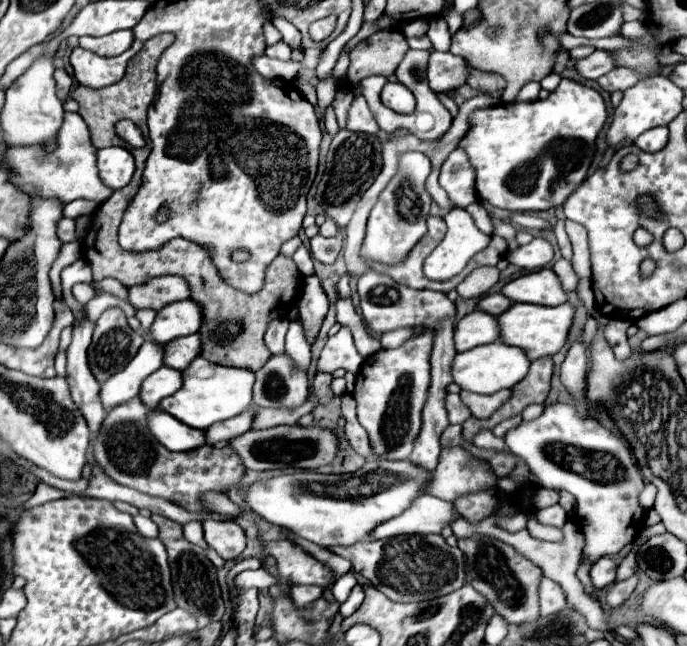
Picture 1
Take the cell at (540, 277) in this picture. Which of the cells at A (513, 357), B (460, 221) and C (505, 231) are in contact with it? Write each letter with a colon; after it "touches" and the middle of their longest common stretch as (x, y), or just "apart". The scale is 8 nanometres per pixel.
A: apart
B: apart
C: apart

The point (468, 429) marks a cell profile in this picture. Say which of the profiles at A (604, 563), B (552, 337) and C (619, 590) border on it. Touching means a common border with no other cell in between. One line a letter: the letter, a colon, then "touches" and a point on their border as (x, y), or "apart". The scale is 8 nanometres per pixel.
A: apart
B: touches (541, 356)
C: apart

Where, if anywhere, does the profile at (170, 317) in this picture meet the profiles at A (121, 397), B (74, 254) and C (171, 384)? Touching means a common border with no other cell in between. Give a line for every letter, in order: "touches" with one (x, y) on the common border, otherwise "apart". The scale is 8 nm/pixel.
A: touches (153, 341)
B: apart
C: apart

